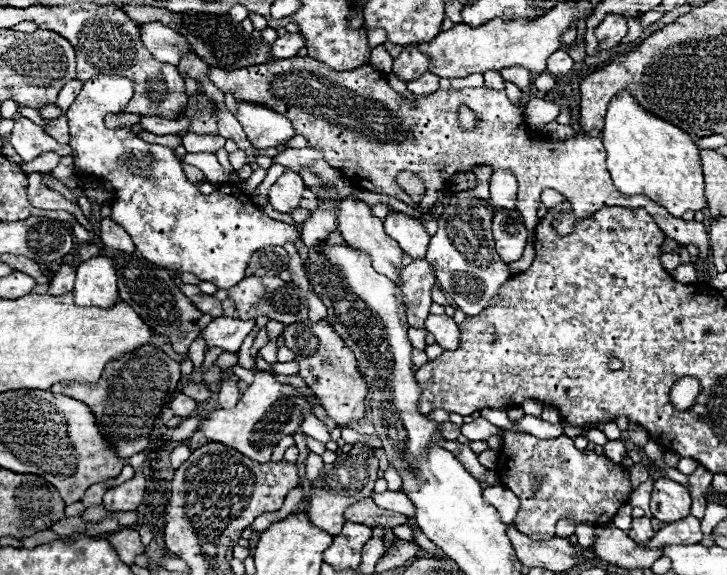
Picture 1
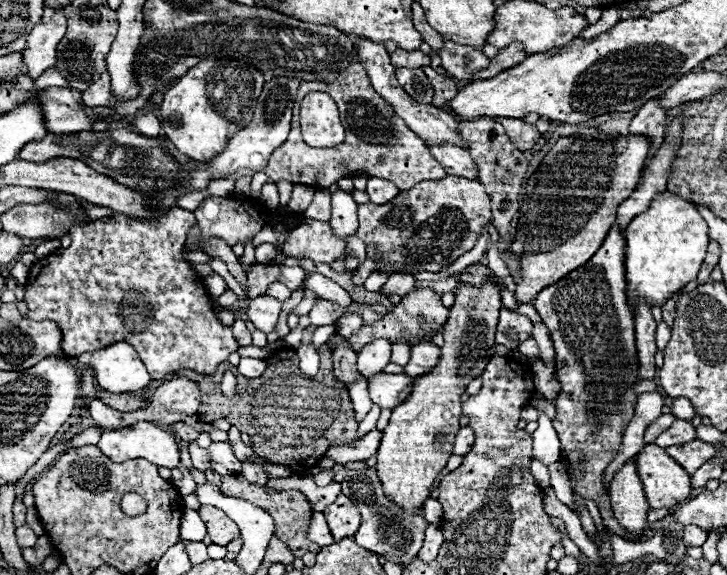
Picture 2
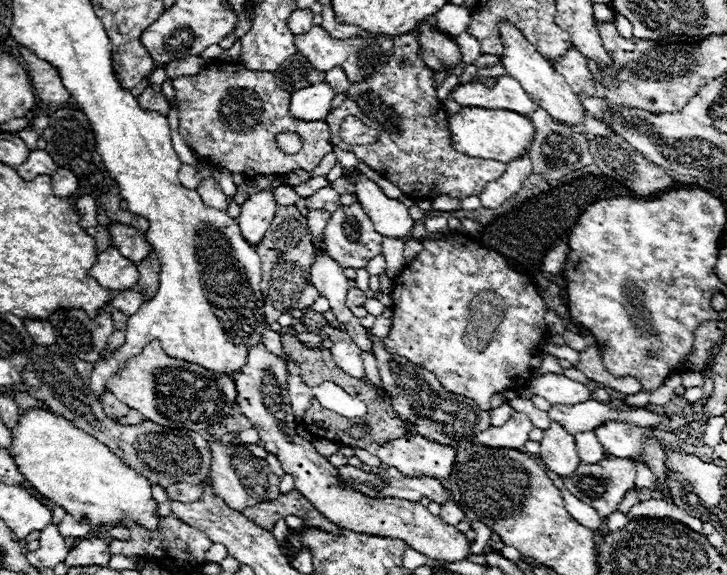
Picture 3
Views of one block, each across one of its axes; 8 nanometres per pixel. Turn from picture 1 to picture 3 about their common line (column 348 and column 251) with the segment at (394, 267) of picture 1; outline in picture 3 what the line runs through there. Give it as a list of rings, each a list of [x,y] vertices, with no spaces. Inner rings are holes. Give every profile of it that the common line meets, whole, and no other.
[[[270,190],[252,194],[246,204],[242,204],[242,212],[238,216],[238,226],[250,246],[258,246],[270,228],[270,222],[276,212],[276,202]]]

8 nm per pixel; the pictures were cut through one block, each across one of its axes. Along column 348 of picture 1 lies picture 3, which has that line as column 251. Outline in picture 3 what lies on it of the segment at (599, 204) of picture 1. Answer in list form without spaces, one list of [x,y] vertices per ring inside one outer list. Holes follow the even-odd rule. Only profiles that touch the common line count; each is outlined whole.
[[[210,64],[198,72],[194,78],[176,78],[172,80],[176,100],[178,100],[178,114],[180,114],[180,136],[196,152],[200,158],[208,160],[210,164],[230,170],[230,174],[288,174],[296,168],[312,172],[320,160],[332,150],[330,132],[326,122],[302,122],[294,120],[288,112],[288,92],[278,88],[274,82],[272,72],[254,72],[246,70],[242,64]],[[280,132],[294,132],[302,138],[302,150],[296,154],[286,154],[278,148],[276,136]]]

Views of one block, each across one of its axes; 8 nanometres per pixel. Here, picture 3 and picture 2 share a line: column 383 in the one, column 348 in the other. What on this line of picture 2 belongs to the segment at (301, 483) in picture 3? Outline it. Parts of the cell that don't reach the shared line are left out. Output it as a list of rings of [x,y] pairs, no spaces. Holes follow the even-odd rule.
[[[340,494],[334,504],[326,506],[324,516],[328,520],[334,542],[338,542],[340,538],[346,538],[346,536],[354,536],[360,526],[360,512],[350,502],[350,498],[346,498],[344,494]]]

